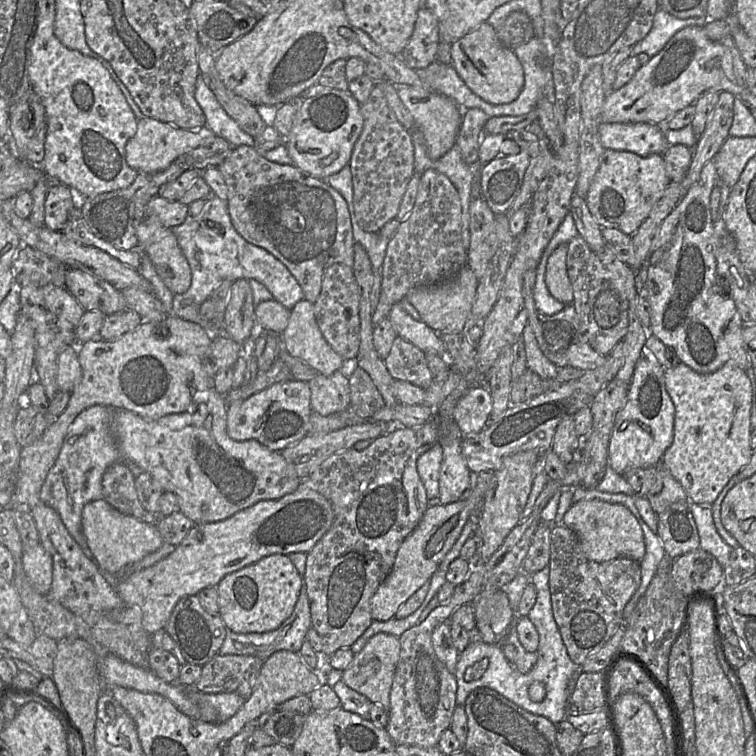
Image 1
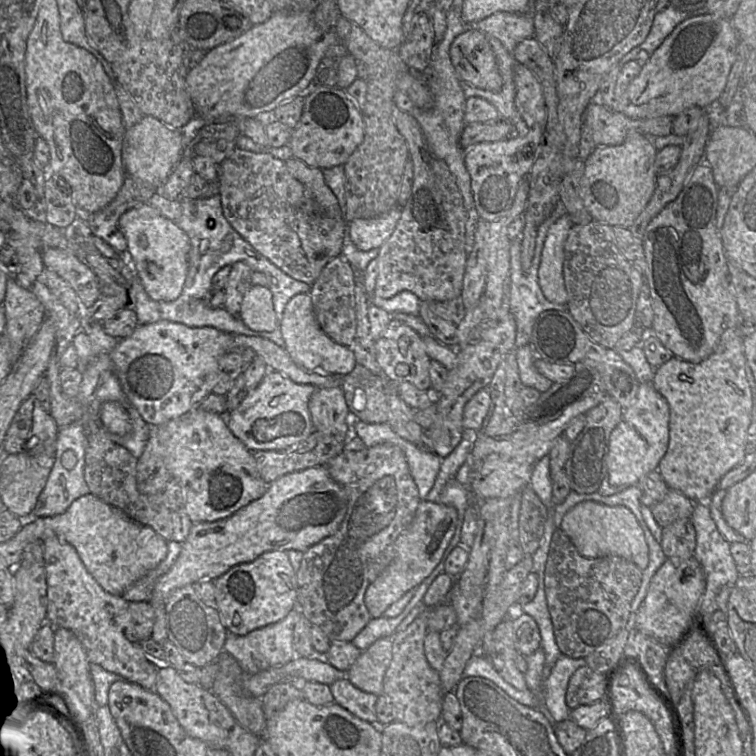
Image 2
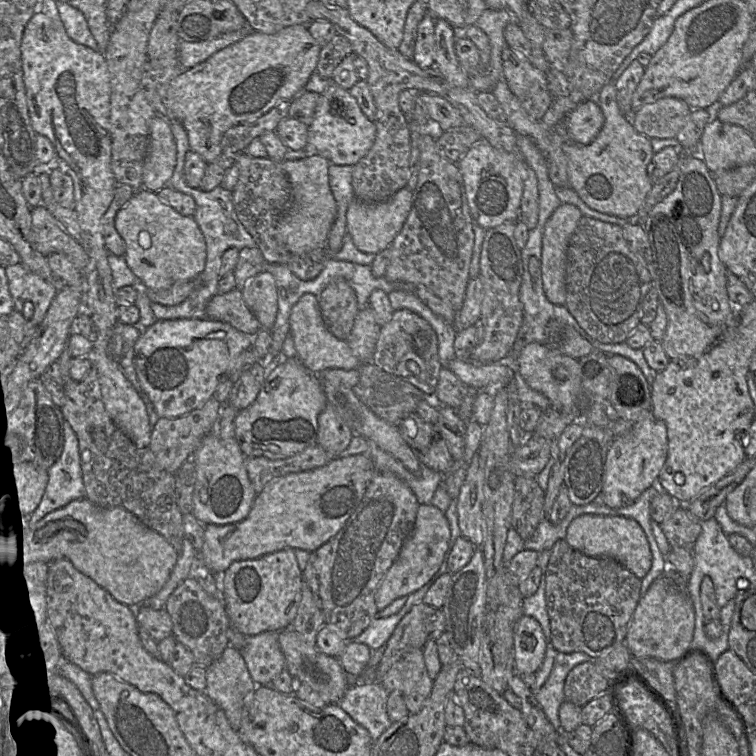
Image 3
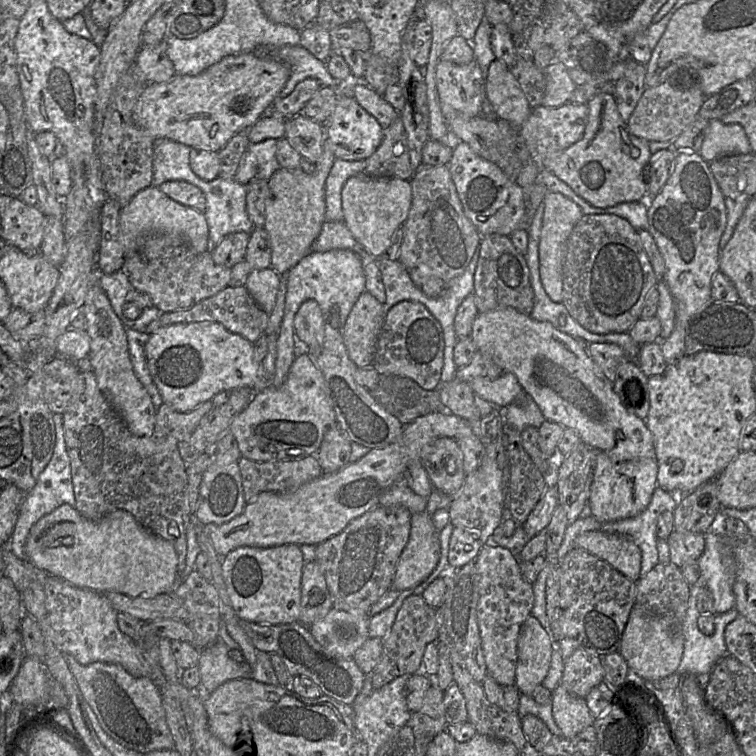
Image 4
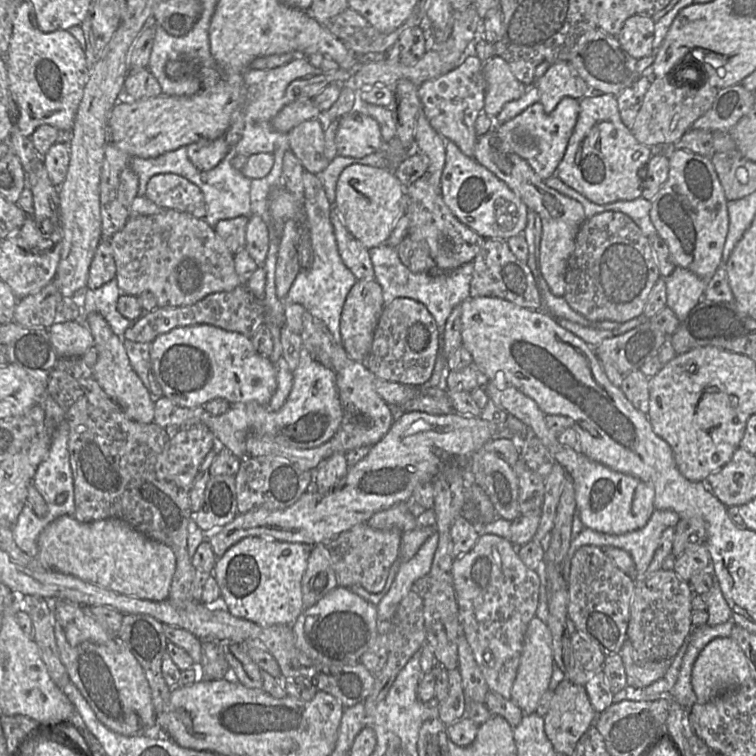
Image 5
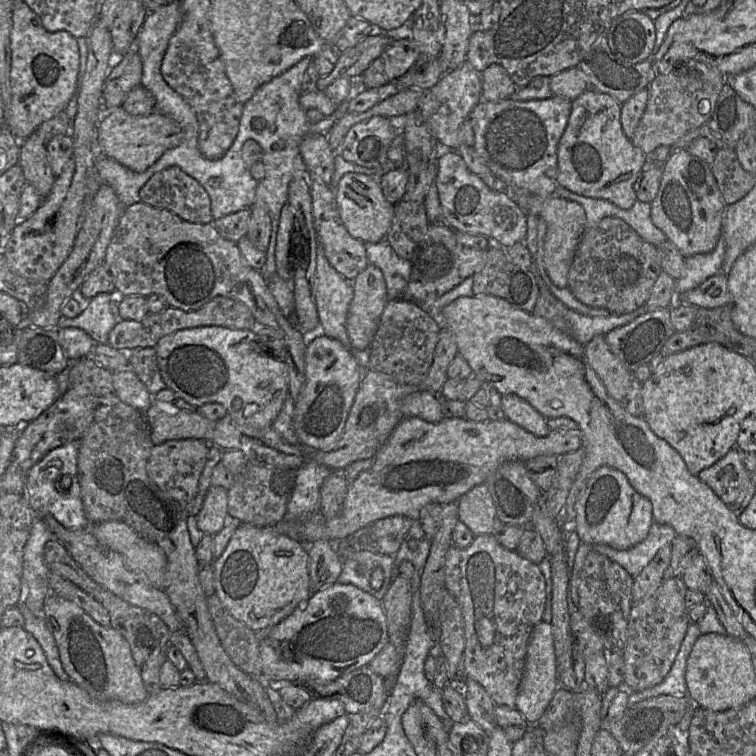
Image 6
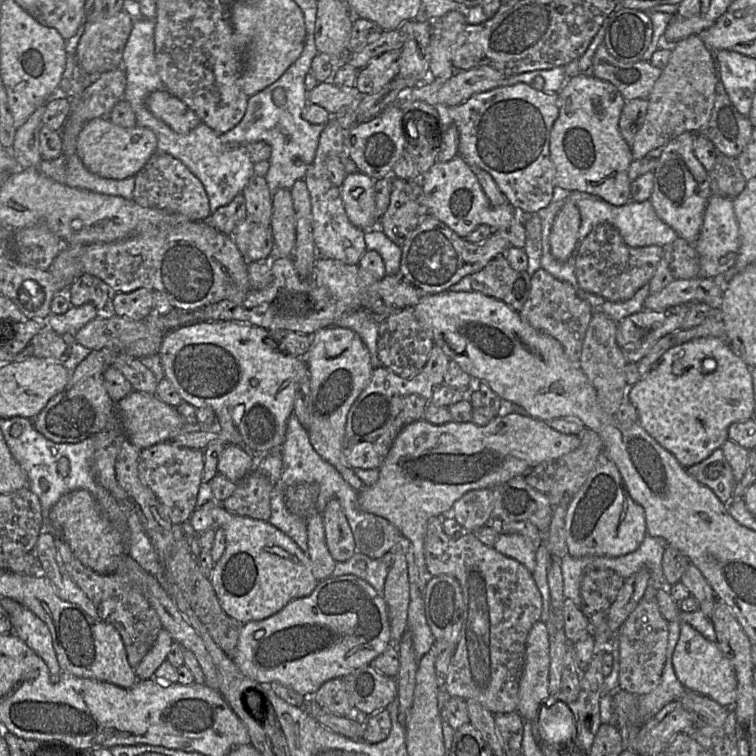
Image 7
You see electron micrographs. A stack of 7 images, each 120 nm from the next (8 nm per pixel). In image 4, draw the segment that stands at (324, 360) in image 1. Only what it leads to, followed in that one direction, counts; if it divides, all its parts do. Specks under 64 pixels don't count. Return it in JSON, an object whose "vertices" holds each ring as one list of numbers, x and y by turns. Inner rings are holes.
{"vertices":[[313,299,304,301,293,320,296,339,307,347,320,347,325,323,325,316,319,304]]}

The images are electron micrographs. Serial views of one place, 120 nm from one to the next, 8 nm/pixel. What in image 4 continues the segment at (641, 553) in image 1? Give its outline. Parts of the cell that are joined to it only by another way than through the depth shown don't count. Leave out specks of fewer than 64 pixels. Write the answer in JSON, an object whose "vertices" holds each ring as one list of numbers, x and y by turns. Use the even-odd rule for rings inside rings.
{"vertices":[[587,531,576,538,575,547,606,561,634,582,640,579,641,550,633,540,624,535]]}

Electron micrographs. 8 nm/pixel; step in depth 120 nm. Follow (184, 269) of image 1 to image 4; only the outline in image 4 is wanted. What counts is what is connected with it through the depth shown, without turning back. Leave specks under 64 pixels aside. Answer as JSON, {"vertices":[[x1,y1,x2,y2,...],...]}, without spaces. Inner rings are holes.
{"vertices":[[150,185,135,194,132,199,121,208,119,214,119,240,125,254,135,251,141,237,152,232,164,232,179,236,197,253,210,250,209,229,203,213,183,206,164,193,158,187]]}

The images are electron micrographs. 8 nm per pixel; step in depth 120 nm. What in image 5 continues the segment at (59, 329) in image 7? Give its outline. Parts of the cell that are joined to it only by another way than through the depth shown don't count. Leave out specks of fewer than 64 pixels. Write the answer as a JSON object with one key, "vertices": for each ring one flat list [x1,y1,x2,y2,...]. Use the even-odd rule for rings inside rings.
{"vertices":[[114,278,97,289,85,289,85,293,85,312,79,314,75,321,86,324,90,313,99,313,105,318,114,334,123,338,125,331,134,321,122,316,117,309,118,299,125,295,119,289,117,279]]}

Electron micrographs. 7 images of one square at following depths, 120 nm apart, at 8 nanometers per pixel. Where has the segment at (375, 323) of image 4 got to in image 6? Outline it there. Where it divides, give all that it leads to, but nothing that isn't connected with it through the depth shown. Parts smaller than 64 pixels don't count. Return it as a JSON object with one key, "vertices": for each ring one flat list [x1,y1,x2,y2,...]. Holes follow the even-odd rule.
{"vertices":[[371,264,351,282,354,293,346,330,352,346,357,350,366,350,372,343,388,301,386,283,381,270]]}

